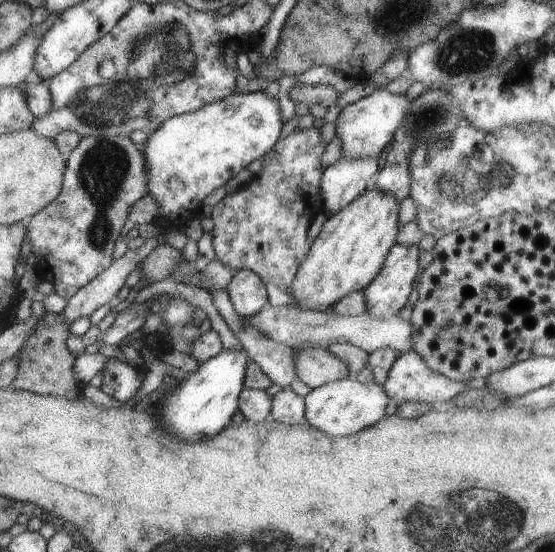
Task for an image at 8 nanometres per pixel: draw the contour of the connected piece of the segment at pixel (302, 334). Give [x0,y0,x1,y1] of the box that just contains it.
[244,305,412,355]

